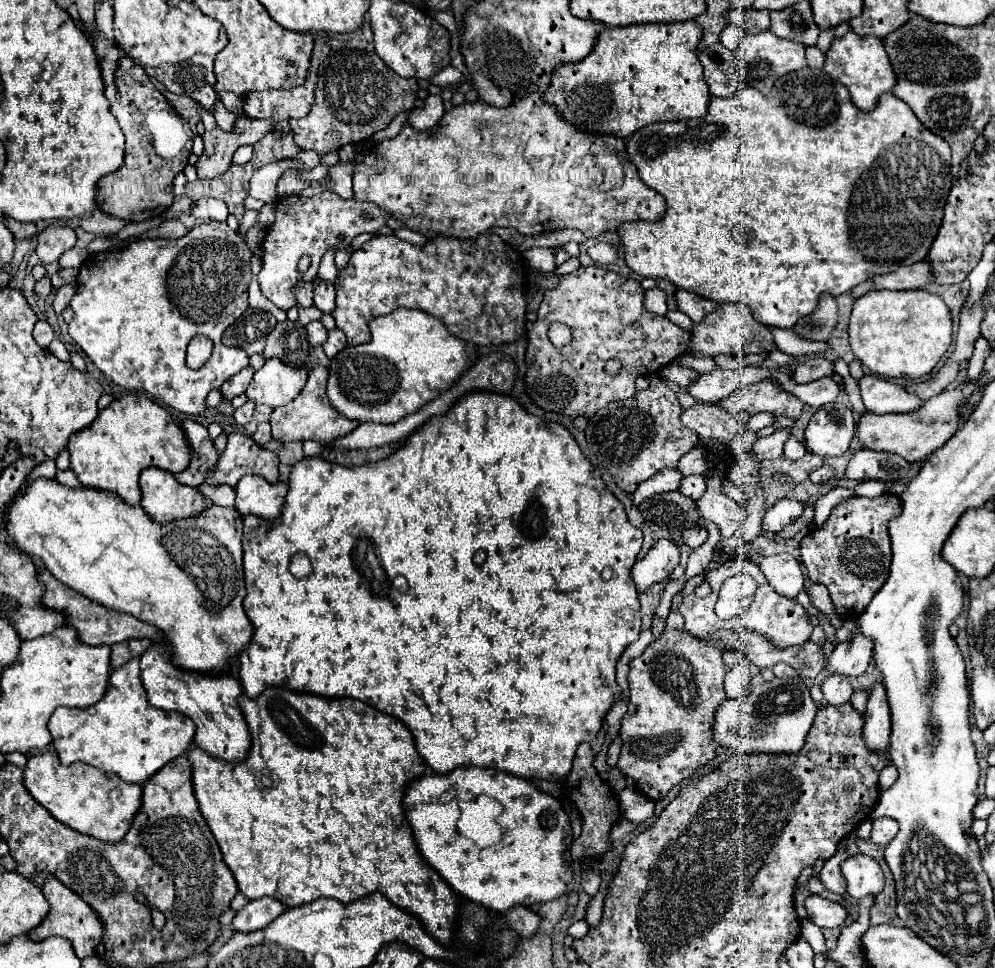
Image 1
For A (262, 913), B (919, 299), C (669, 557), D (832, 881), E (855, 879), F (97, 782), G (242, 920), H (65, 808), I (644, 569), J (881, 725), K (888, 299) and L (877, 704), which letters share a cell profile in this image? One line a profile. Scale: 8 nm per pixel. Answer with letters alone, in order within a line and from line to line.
A G
B K
C I
D
E
F H
J L

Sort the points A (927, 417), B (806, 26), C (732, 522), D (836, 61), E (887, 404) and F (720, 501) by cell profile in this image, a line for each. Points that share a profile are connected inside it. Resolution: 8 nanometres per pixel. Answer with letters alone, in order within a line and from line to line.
A
B
C F
D
E

